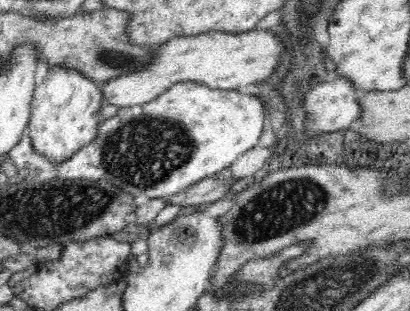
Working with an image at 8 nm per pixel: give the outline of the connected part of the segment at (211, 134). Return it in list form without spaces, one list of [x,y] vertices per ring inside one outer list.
[[[180,82],[173,84],[168,90],[160,93],[154,100],[146,104],[126,107],[119,110],[113,118],[100,124],[98,136],[90,144],[80,149],[70,159],[56,164],[58,179],[103,178],[112,185],[132,196],[146,198],[169,198],[191,184],[214,176],[230,166],[244,150],[257,148],[264,128],[266,110],[260,98],[248,92],[234,90],[216,90],[196,82]]]

